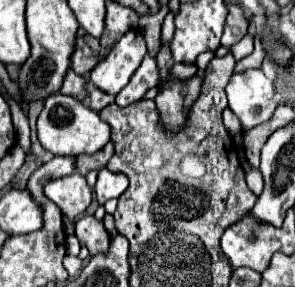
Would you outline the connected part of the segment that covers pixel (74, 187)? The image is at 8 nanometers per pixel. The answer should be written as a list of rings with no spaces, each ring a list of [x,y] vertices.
[[[69,174],[65,178],[57,178],[51,180],[49,184],[45,184],[43,188],[45,196],[55,202],[63,216],[73,220],[77,214],[81,214],[89,204],[91,204],[91,188],[85,180],[85,176],[81,174]]]

